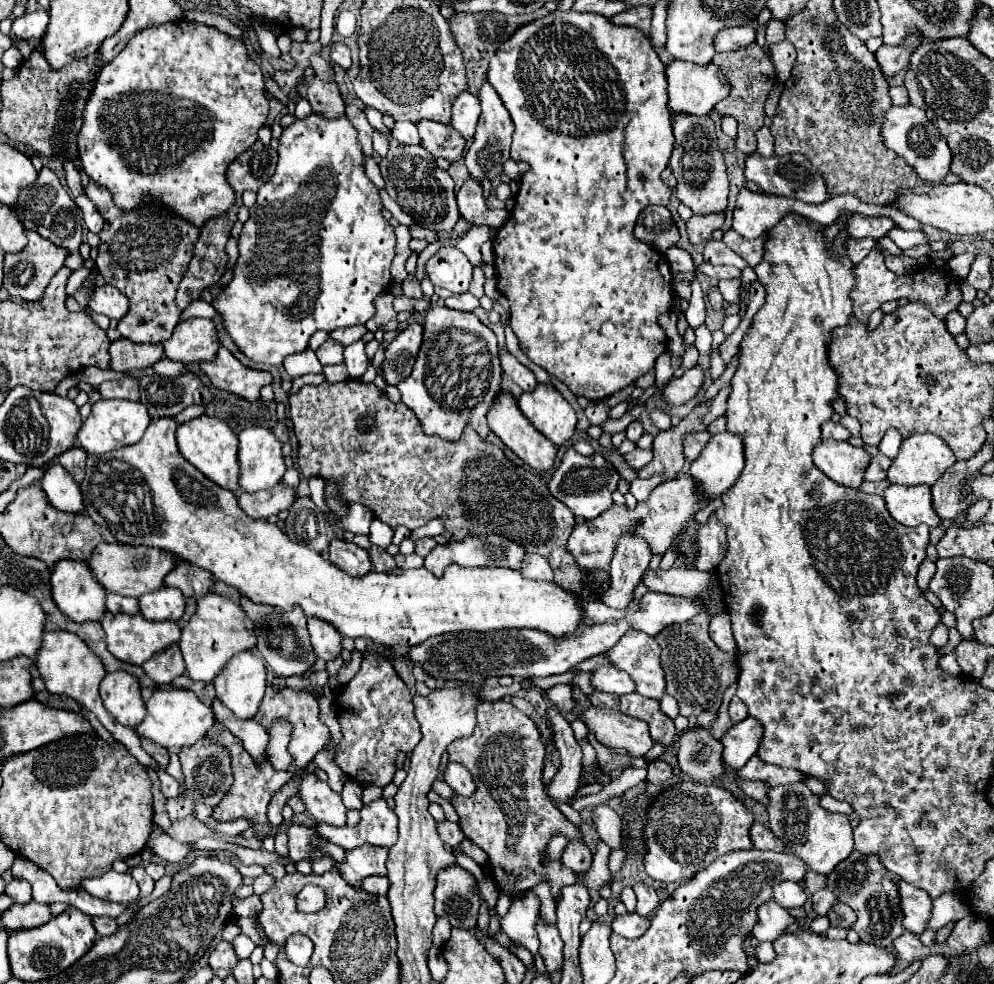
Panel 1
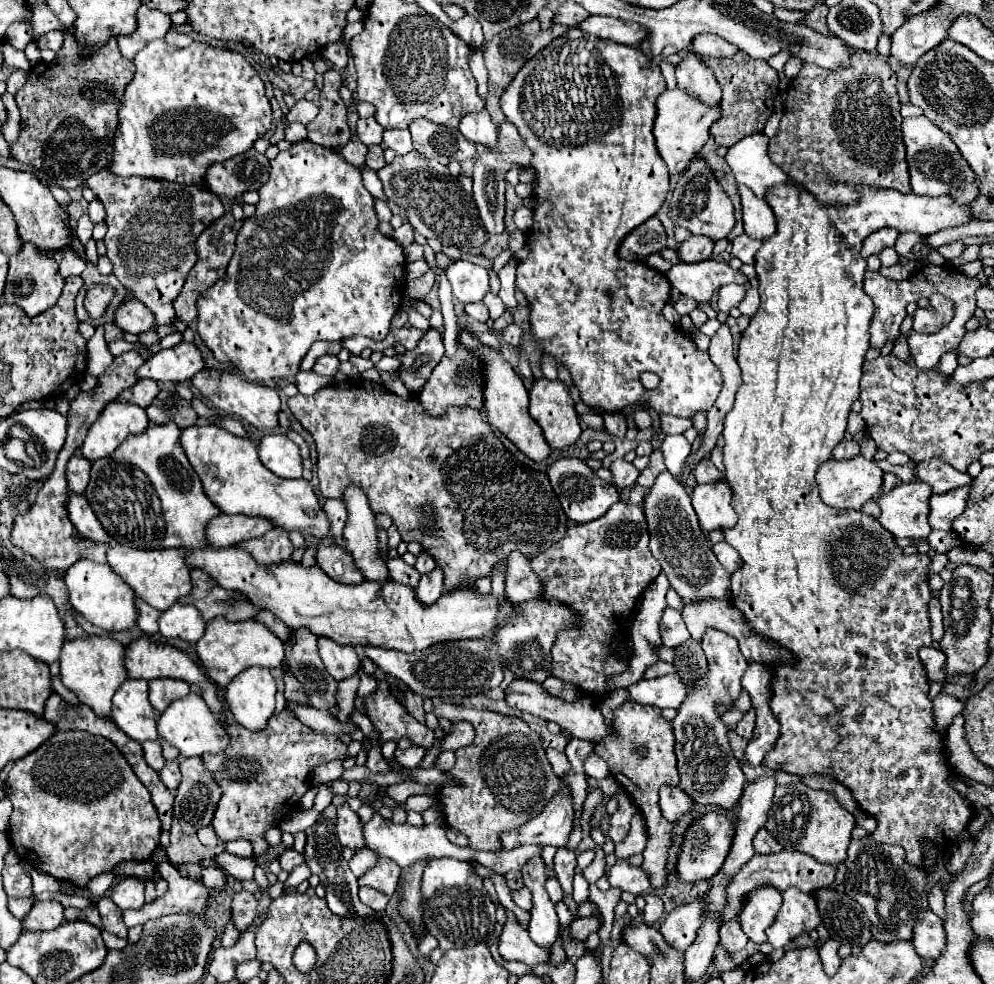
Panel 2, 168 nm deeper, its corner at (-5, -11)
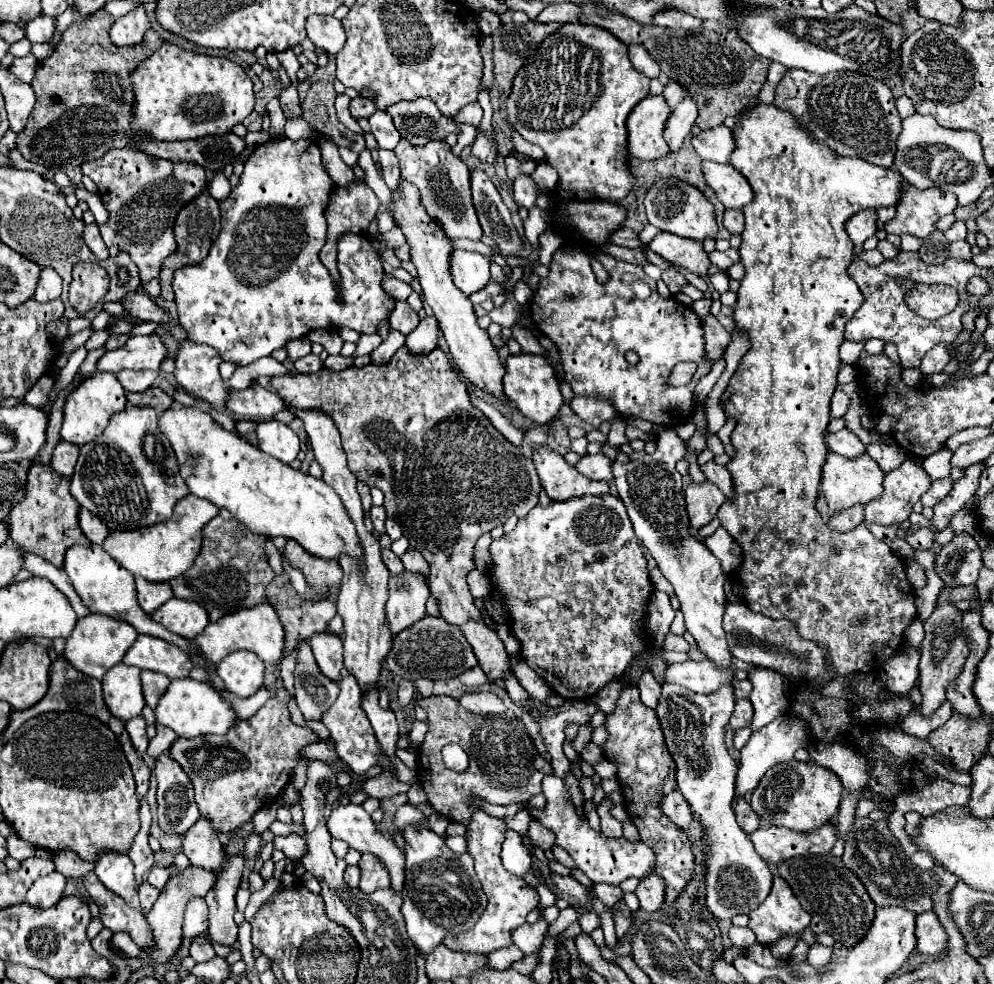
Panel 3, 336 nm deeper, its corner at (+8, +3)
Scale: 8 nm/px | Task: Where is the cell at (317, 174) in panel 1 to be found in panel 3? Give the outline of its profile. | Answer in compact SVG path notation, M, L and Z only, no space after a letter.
M278 137L258 145L252 151L244 163L240 183L232 189L230 197L220 203L222 229L220 237L210 247L208 257L192 267L178 269L172 281L178 321L190 341L214 347L224 361L248 365L314 329L328 329L332 325L332 329L348 327L358 333L376 333L378 323L394 309L394 301L382 289L384 265L370 237L366 233L344 233L338 239L342 305L336 299L336 285L328 269L318 259L318 253L328 237L324 211L334 187L332 177L324 169L322 153L316 141L292 141L288 137Z

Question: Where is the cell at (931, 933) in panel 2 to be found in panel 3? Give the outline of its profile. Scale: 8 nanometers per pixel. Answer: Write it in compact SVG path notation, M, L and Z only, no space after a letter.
M934 911L916 915L916 941L918 951L928 957L936 957L946 949L946 933Z

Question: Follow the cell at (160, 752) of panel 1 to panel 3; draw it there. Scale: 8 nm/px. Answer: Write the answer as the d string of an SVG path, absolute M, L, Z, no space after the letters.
M136 717L132 721L126 721L126 731L136 747L136 751L142 755L148 747L148 737L146 737L146 723L142 717Z

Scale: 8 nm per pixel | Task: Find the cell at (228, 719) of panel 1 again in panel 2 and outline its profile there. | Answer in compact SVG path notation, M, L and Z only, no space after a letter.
M143 637L143 639L137 639L129 645L127 655L125 655L125 665L129 669L129 679L153 681L153 679L159 679L159 677L171 677L171 679L179 679L179 681L185 681L185 683L199 685L203 689L203 699L209 703L209 707L213 707L213 711L217 715L221 715L221 705L219 705L217 693L215 693L215 687L211 685L209 679L205 679L201 667L197 667L193 663L193 659L187 653L183 653L181 649L175 649L167 643L161 643L161 641L149 639L149 637Z

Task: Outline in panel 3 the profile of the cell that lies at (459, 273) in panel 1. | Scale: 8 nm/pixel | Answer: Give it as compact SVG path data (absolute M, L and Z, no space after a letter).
M452 251L450 275L454 285L464 295L470 295L490 281L490 259L474 251Z

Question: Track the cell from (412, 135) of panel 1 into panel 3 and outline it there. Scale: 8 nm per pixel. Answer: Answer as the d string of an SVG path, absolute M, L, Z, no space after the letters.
M376 111L376 113L368 119L368 123L370 123L370 131L372 131L372 135L376 137L380 149L394 149L394 147L398 145L400 133L396 131L396 127L394 127L394 123L392 123L392 119L390 119L388 113Z

